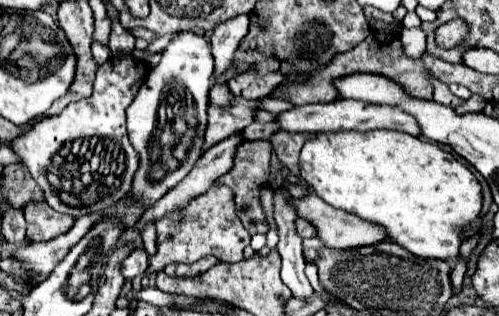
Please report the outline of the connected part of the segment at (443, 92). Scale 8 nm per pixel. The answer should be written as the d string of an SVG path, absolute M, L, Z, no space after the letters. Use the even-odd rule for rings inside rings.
M430 76L429 78L434 86L434 92L433 92L433 100L443 104L445 106L456 108L457 106L461 105L464 101L460 100L458 97L454 96L447 85L440 82L439 80L436 80L435 78L432 78Z

